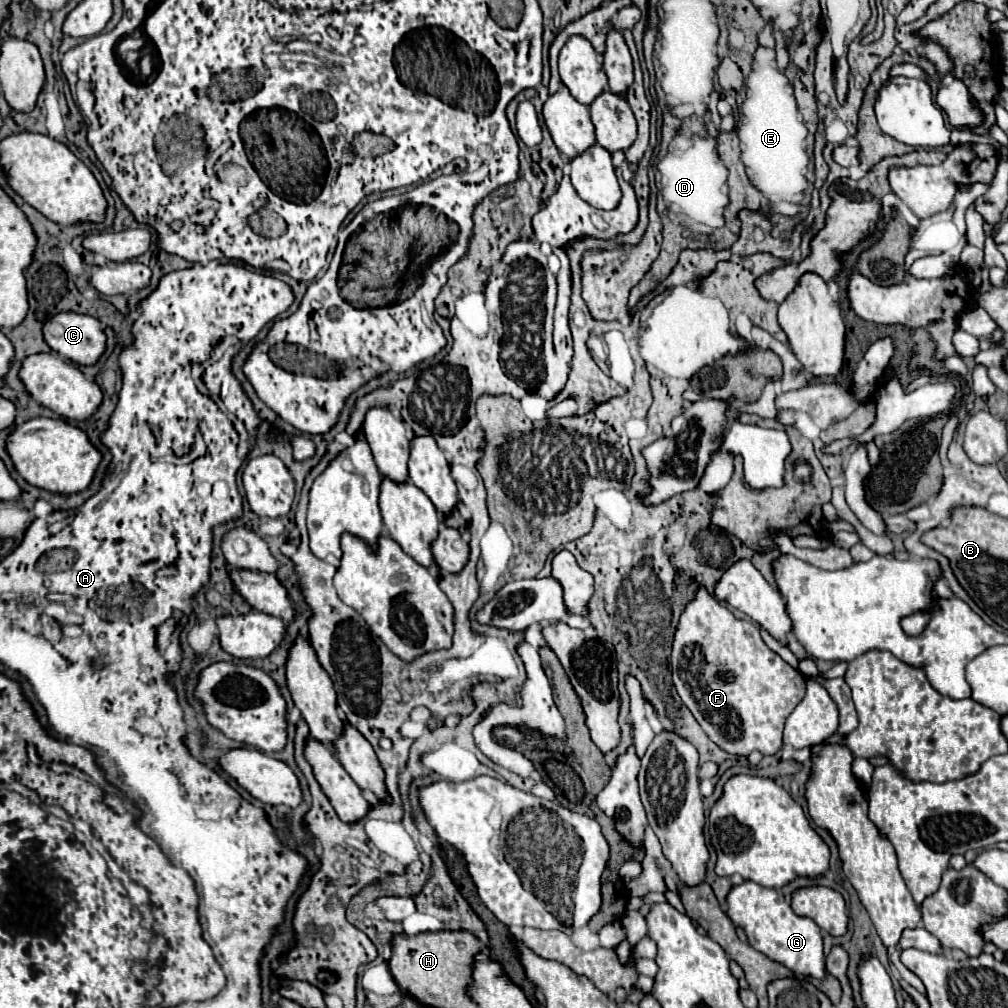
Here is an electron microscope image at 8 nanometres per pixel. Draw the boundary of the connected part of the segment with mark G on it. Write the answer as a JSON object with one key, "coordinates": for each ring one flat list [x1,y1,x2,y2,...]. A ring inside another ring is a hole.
{"coordinates":[[745,880,743,884,733,886,727,894,727,916,735,926,743,928,749,944,771,960,785,964,795,974,811,978,825,976,827,970,823,964,823,938,819,926,807,916,797,916,779,890]]}

